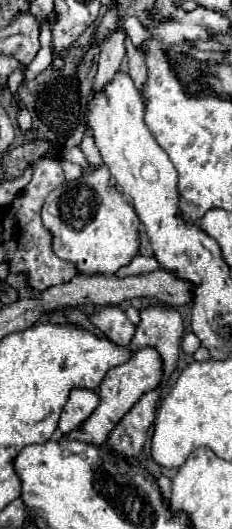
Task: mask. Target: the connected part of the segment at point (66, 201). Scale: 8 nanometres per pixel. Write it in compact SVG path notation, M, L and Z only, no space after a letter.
M86 132L80 148L94 170L52 190L42 208L42 222L54 236L52 250L58 258L72 262L80 274L112 276L120 266L126 266L138 254L140 220L134 208L116 190L116 184L112 182L112 176L104 166L90 132Z

